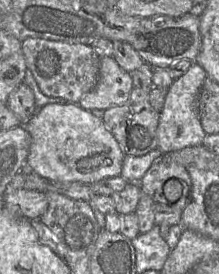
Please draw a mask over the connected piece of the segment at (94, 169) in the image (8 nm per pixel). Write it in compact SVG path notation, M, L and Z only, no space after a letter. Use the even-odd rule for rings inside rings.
M79 103L47 104L40 108L26 125L20 126L25 126L31 138L27 165L44 178L60 182L93 184L121 174L125 154L118 142L106 128L103 120L80 107Z

